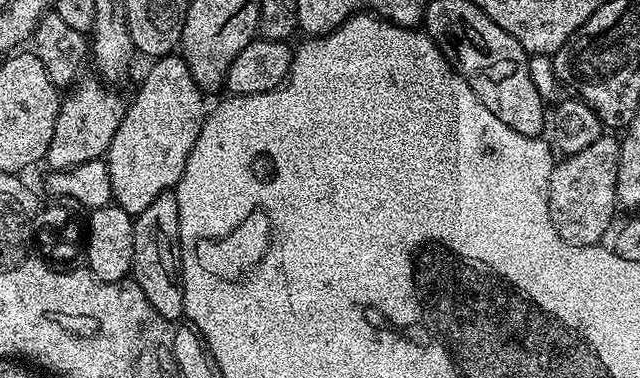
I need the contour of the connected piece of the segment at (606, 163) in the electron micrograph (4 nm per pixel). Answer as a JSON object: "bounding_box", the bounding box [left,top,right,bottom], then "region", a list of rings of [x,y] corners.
{"bounding_box":[550,133,620,247],"region":[[[603,133],[599,139],[592,141],[592,145],[588,145],[588,149],[580,149],[580,153],[559,158],[557,162],[555,162],[554,170],[550,172],[550,216],[552,217],[552,225],[556,229],[556,233],[560,233],[560,237],[564,241],[568,241],[577,247],[592,247],[601,244],[603,240],[605,240],[602,238],[605,237],[606,230],[608,230],[607,235],[611,230],[610,218],[613,217],[614,211],[616,212],[614,194],[616,193],[616,173],[618,172],[618,162],[620,161],[620,143],[617,138],[613,139],[610,135],[613,134]]]}

